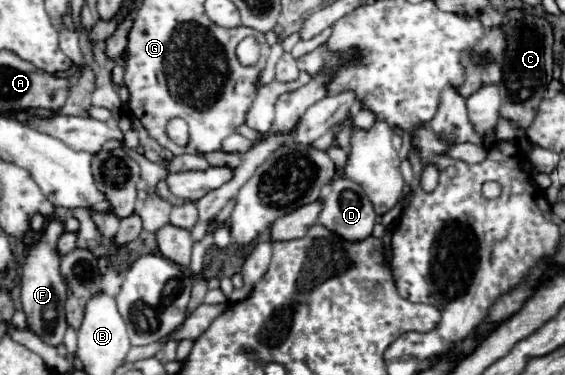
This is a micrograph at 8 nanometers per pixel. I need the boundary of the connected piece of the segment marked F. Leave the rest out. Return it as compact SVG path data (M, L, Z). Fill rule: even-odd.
M50 221L40 237L40 241L30 249L24 271L22 271L22 311L26 315L26 325L48 345L62 345L64 333L68 329L64 317L64 301L66 301L66 283L60 275L60 257L56 255L56 241L64 233L62 223Z

